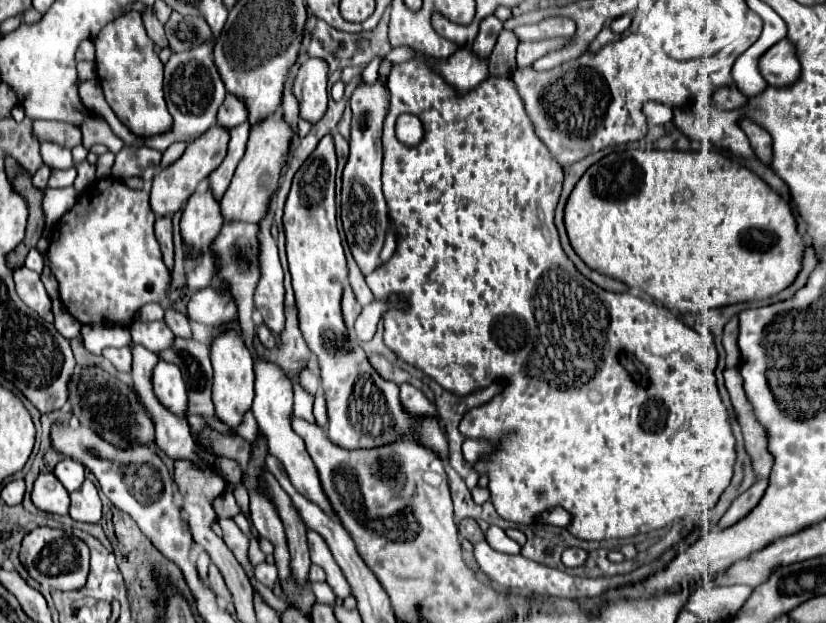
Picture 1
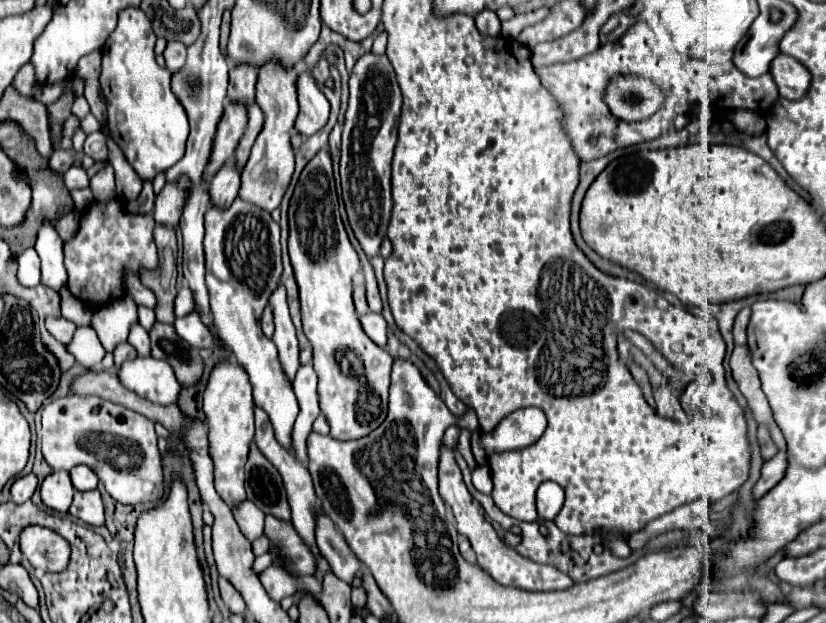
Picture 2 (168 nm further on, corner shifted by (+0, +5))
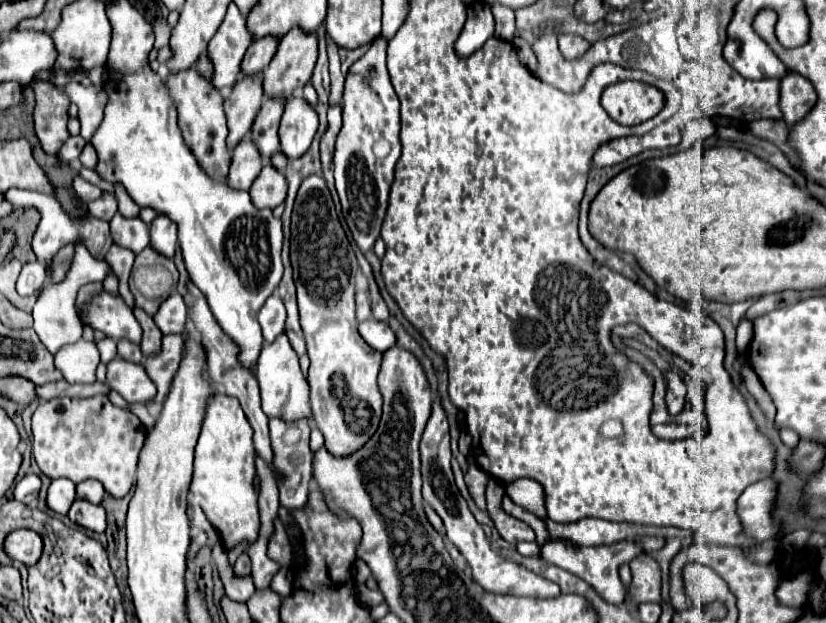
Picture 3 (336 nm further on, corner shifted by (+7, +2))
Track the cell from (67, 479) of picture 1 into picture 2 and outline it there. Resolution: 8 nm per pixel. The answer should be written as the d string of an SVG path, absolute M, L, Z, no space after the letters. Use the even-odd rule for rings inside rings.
M75 466L71 472L71 480L73 480L73 486L81 492L87 492L87 490L95 490L97 484L99 484L99 478L97 474L87 468L87 466Z

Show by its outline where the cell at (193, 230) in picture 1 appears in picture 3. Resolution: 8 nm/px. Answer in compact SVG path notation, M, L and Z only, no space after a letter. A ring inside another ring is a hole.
M244 137L232 151L232 167L228 171L226 185L232 189L250 189L252 181L262 169L262 159L250 137Z

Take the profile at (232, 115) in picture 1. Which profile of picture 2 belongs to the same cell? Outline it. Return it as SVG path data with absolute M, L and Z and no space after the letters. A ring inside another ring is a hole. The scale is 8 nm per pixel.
M237 64L229 70L229 100L251 104L255 98L255 82L259 68L253 64Z

